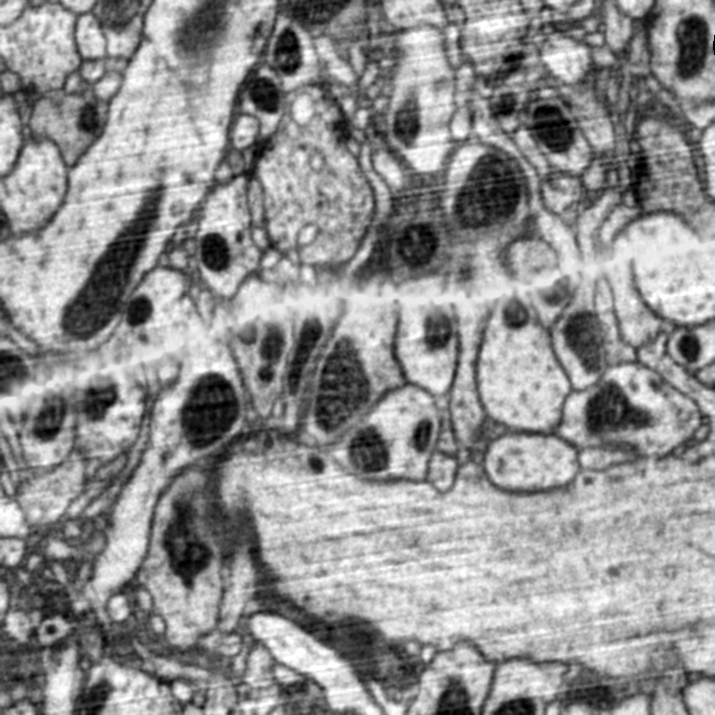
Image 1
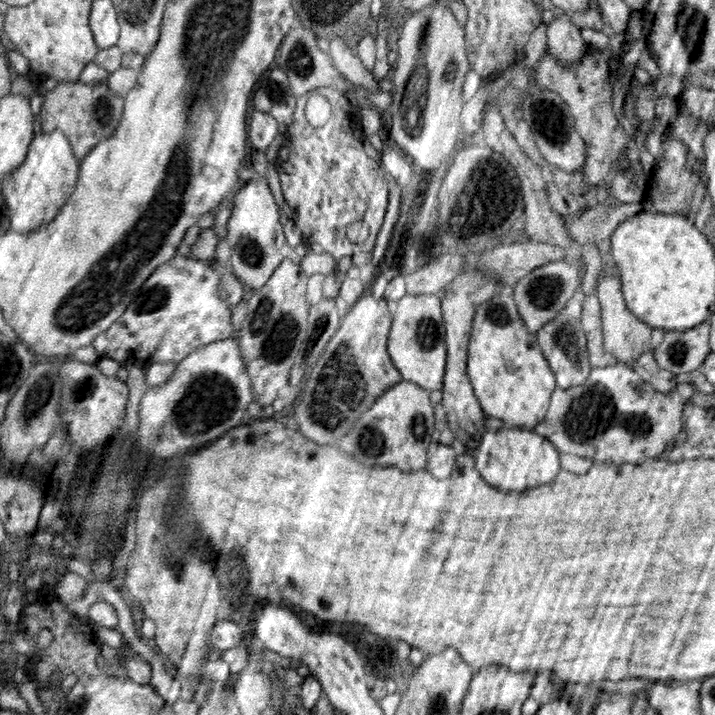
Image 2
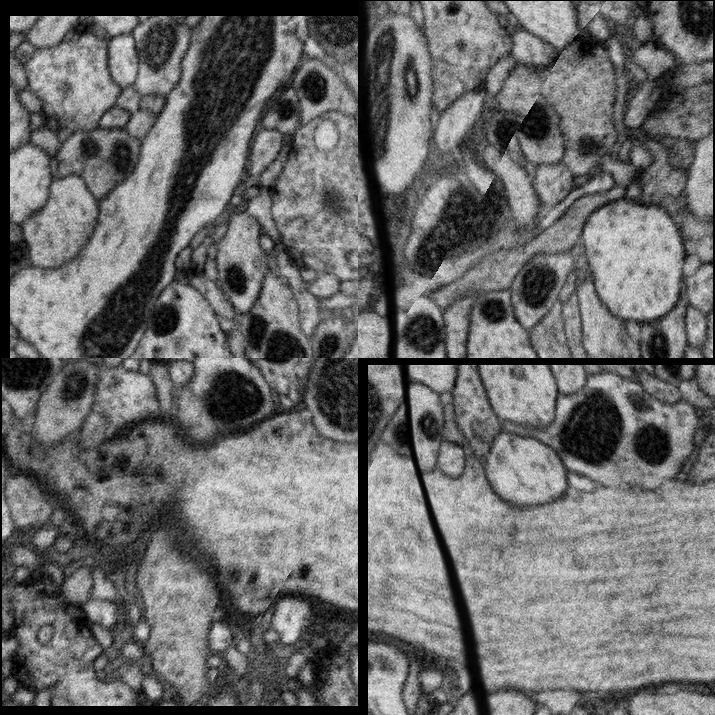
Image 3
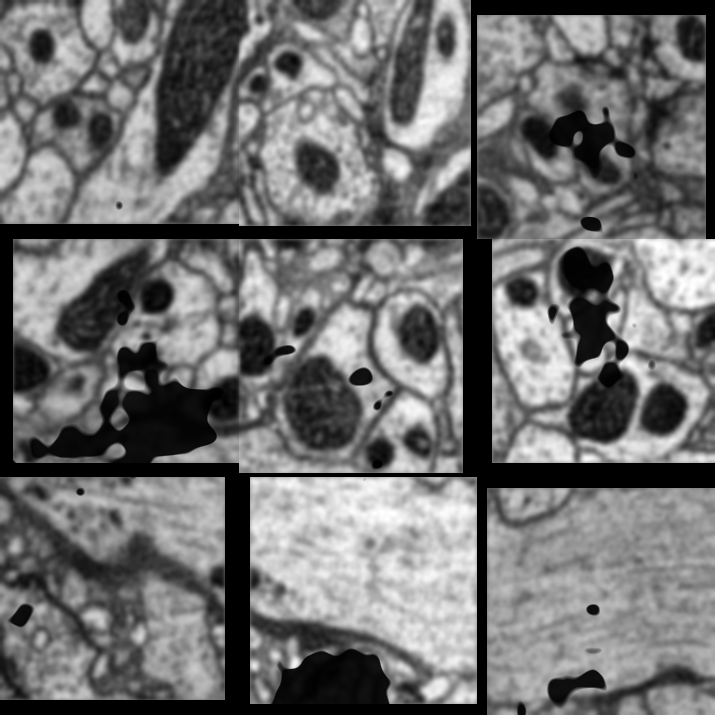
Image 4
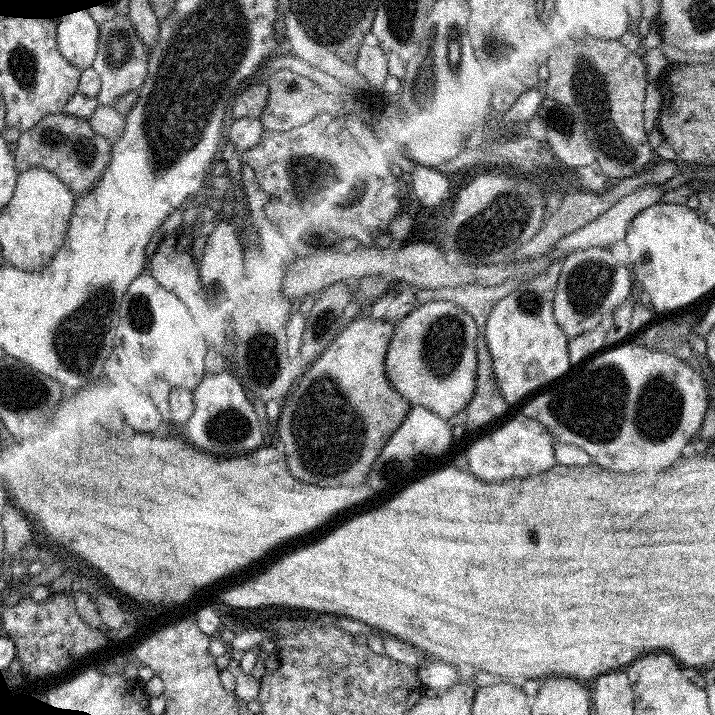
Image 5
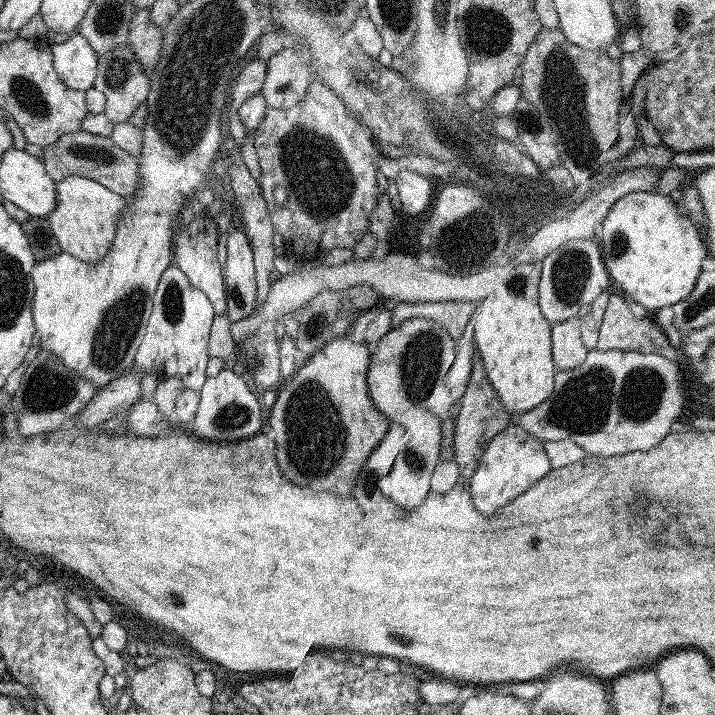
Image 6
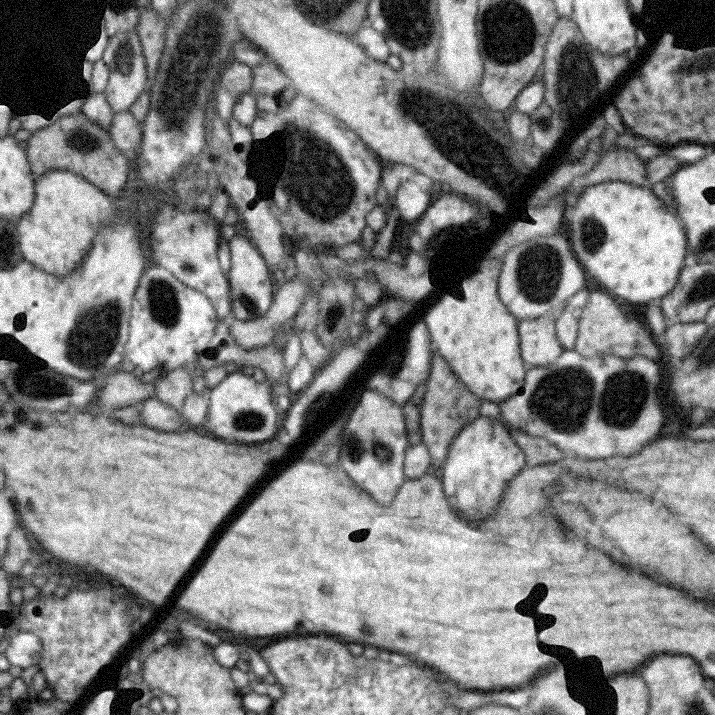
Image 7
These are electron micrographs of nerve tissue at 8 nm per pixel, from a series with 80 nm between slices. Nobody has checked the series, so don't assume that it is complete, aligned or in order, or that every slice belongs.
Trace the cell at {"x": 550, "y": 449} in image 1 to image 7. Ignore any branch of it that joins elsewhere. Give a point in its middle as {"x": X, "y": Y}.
{"x": 485, "y": 459}

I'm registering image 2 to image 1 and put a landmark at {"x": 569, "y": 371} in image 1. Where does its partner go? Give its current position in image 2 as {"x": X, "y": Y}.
{"x": 555, "y": 373}

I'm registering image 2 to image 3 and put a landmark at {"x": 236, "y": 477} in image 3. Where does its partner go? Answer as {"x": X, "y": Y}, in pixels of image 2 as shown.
{"x": 205, "y": 483}

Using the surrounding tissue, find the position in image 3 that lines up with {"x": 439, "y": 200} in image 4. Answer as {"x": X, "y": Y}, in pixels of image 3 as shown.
{"x": 420, "y": 242}

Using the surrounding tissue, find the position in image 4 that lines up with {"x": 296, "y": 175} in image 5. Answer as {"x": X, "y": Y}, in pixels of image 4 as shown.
{"x": 293, "y": 154}

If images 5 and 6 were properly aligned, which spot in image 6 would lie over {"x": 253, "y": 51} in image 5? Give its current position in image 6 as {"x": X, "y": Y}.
{"x": 254, "y": 29}

